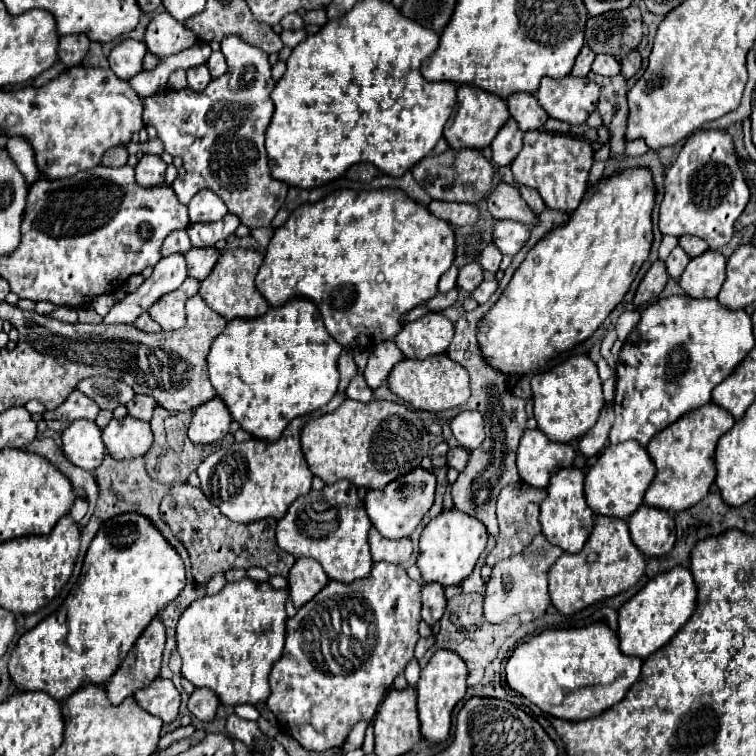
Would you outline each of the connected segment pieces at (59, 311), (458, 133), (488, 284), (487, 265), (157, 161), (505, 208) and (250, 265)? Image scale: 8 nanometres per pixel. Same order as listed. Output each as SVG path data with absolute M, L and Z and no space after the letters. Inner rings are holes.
M58 306L50 316L52 316L52 318L58 318L58 320L62 320L62 322L70 322L70 324L78 322L78 314L76 314L76 310L70 308L70 306Z
M462 84L458 86L458 106L456 106L452 122L444 128L444 138L448 140L450 148L478 148L480 150L484 146L490 146L490 142L494 140L494 136L506 124L508 118L510 118L510 112L502 98L498 98L496 94L484 92L480 88Z
M486 278L486 280L482 280L480 284L478 284L478 288L474 290L474 292L470 292L470 298L474 298L478 304L482 304L482 302L486 302L492 294L494 294L494 290L496 290L496 280L494 278Z
M490 244L482 250L482 254L480 254L480 258L478 258L480 266L482 266L484 270L488 270L488 272L498 272L500 260L502 260L502 254L498 252L498 248L494 248L494 246L490 246Z
M146 154L136 166L136 180L146 188L158 186L164 184L164 172L166 172L166 164L162 162L162 158Z
M500 182L488 196L488 210L496 220L516 220L528 226L536 224L536 216L530 214L520 190L508 182Z
M250 248L226 250L224 254L220 254L220 258L218 258L214 270L210 272L210 276L206 276L200 282L198 294L204 298L204 302L214 312L224 316L226 320L262 316L268 310L268 304L266 304L266 298L254 286L254 278L256 278L256 272L258 272L260 264L262 264L262 254L258 254L256 250L250 250Z

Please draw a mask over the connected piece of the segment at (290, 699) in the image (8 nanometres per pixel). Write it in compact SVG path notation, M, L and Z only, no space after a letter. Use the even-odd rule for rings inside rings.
M376 562L372 566L370 576L362 578L362 580L354 580L350 584L342 584L342 582L330 582L326 584L308 604L304 604L302 608L298 608L296 616L288 618L286 622L286 646L284 646L284 654L278 662L274 662L272 670L270 670L270 698L268 698L268 708L276 714L282 730L286 734L290 734L294 740L298 740L306 750L328 750L334 746L342 746L348 738L348 734L352 732L352 728L366 720L370 722L378 710L378 704L382 702L382 698L386 696L386 692L392 688L394 678L404 670L404 666L408 664L408 660L414 658L414 646L418 642L418 624L420 624L420 582L412 580L404 568L390 564L390 562Z

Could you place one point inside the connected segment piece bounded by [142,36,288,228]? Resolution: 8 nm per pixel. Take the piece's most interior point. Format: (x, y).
(219, 133)

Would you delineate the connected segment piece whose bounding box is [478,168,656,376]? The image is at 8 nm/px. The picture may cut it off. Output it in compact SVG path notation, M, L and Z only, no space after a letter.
M626 168L590 186L568 222L556 226L526 254L498 302L480 320L478 342L486 360L508 376L526 374L548 362L556 352L566 352L590 338L630 290L630 284L650 254L654 204L656 184L650 168Z

